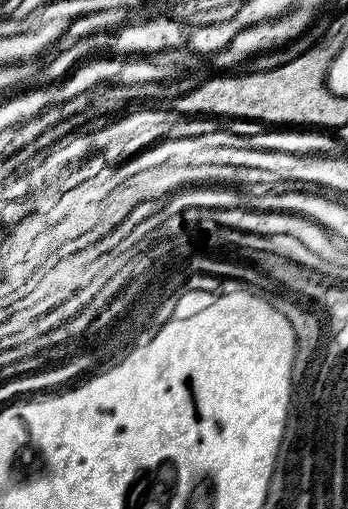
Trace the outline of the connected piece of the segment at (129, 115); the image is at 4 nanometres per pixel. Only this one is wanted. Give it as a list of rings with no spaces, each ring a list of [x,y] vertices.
[[[164,105],[136,107],[109,120],[108,125],[88,133],[86,144],[98,153],[100,149],[101,155],[108,160],[108,163],[118,163],[123,159],[135,158],[144,148],[166,138],[198,137],[220,130],[236,133],[237,136],[250,136],[250,131],[252,131],[252,127],[248,125],[248,119],[226,116],[187,116],[172,107],[166,109],[158,106]]]

